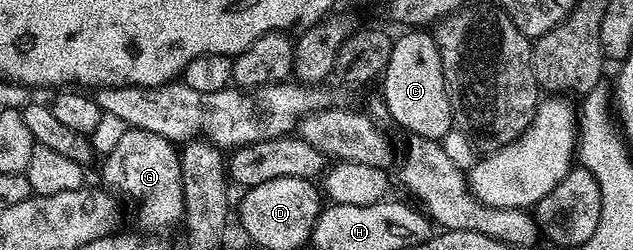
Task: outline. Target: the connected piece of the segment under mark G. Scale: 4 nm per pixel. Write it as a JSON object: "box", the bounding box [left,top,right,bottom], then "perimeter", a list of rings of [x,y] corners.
{"box":[102,129,183,232],"perimeter":[[[127,129],[125,136],[102,159],[103,182],[108,191],[120,190],[139,205],[139,226],[143,232],[163,232],[183,220],[183,177],[176,143],[157,132]]]}

